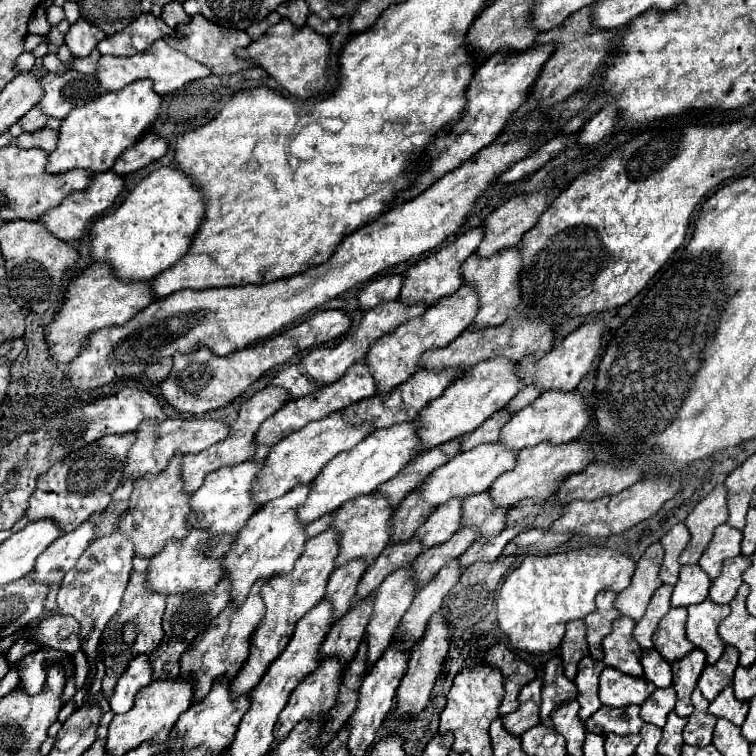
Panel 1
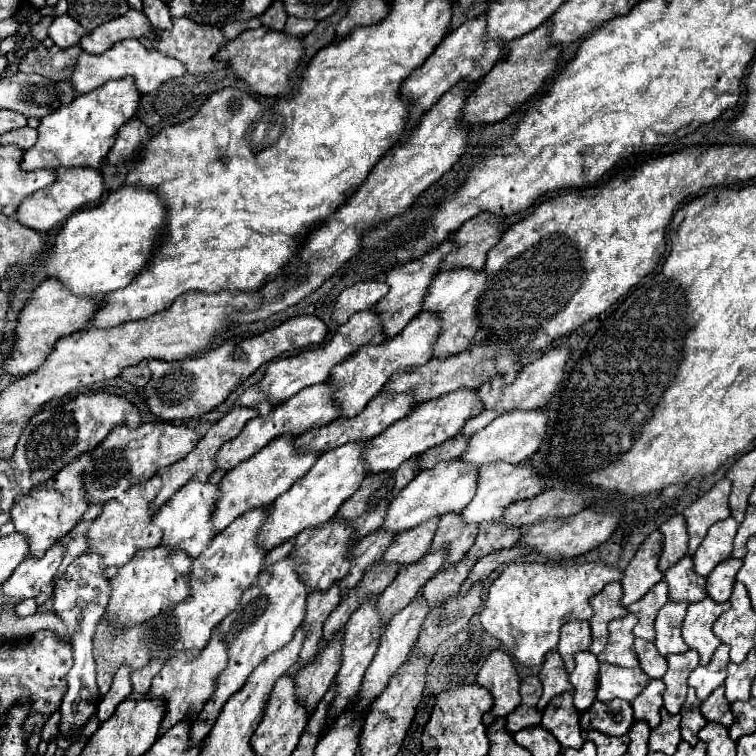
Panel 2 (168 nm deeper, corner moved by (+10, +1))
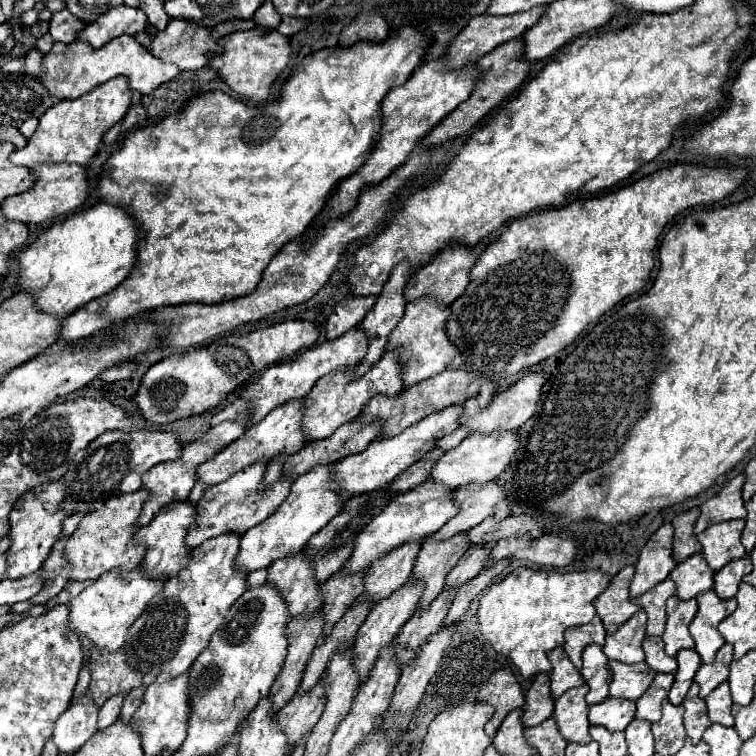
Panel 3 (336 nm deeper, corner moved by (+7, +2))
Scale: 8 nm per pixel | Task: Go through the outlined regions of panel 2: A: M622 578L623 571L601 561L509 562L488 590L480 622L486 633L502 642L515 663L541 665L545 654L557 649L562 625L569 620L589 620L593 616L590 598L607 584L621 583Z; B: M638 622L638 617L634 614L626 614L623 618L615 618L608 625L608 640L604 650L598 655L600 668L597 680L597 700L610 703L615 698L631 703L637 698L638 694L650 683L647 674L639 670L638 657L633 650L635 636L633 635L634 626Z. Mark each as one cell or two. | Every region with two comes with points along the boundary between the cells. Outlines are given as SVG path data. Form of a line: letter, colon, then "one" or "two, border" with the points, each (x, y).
A: one
B: two, border (601, 663), (607, 662), (621, 667), (637, 668)

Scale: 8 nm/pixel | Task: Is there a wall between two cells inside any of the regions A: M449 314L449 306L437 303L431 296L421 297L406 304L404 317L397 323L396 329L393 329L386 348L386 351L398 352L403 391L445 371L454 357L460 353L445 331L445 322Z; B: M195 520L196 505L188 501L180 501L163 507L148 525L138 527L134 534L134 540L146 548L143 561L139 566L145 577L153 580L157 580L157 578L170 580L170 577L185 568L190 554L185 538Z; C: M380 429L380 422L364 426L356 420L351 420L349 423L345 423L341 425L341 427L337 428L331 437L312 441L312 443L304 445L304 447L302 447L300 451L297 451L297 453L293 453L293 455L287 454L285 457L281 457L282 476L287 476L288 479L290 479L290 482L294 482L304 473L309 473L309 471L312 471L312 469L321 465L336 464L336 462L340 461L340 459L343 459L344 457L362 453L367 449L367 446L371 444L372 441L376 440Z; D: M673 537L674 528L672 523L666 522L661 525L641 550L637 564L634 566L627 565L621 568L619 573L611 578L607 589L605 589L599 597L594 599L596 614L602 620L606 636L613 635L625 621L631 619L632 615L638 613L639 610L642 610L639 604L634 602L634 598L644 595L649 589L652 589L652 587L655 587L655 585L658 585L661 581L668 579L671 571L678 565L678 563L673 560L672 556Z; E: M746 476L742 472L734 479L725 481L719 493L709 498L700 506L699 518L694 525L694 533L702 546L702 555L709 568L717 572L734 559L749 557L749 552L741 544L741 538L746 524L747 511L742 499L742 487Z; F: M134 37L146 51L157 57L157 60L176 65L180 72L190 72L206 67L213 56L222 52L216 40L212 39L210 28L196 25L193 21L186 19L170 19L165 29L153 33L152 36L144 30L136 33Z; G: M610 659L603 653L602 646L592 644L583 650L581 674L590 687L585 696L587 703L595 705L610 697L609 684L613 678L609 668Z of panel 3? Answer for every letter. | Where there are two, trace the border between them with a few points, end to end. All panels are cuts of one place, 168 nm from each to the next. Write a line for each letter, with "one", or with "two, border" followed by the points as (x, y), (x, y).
A: one
B: one
C: one
D: two, border (634, 566), (634, 573), (629, 586), (629, 595), (632, 599)
E: two, border (744, 519), (732, 518), (717, 522), (696, 535)
F: one
G: one

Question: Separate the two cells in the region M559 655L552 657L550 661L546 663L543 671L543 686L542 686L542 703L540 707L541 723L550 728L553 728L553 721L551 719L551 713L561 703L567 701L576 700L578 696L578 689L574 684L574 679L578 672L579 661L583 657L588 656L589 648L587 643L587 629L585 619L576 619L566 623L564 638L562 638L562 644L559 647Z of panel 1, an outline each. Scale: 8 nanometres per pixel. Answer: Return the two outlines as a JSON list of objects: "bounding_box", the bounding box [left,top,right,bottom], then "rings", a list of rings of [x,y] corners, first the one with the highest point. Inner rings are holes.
[{"bounding_box":[559,619,589,680],"rings":[[[576,619],[566,623],[559,653],[565,675],[568,679],[574,680],[578,672],[579,661],[589,654],[585,619]]]},{"bounding_box":[540,654,578,728],"rings":[[[560,654],[552,657],[546,663],[541,674],[543,676],[542,703],[540,707],[541,723],[553,728],[552,711],[561,703],[576,700],[578,689],[574,681],[568,679],[565,675]]]}]

